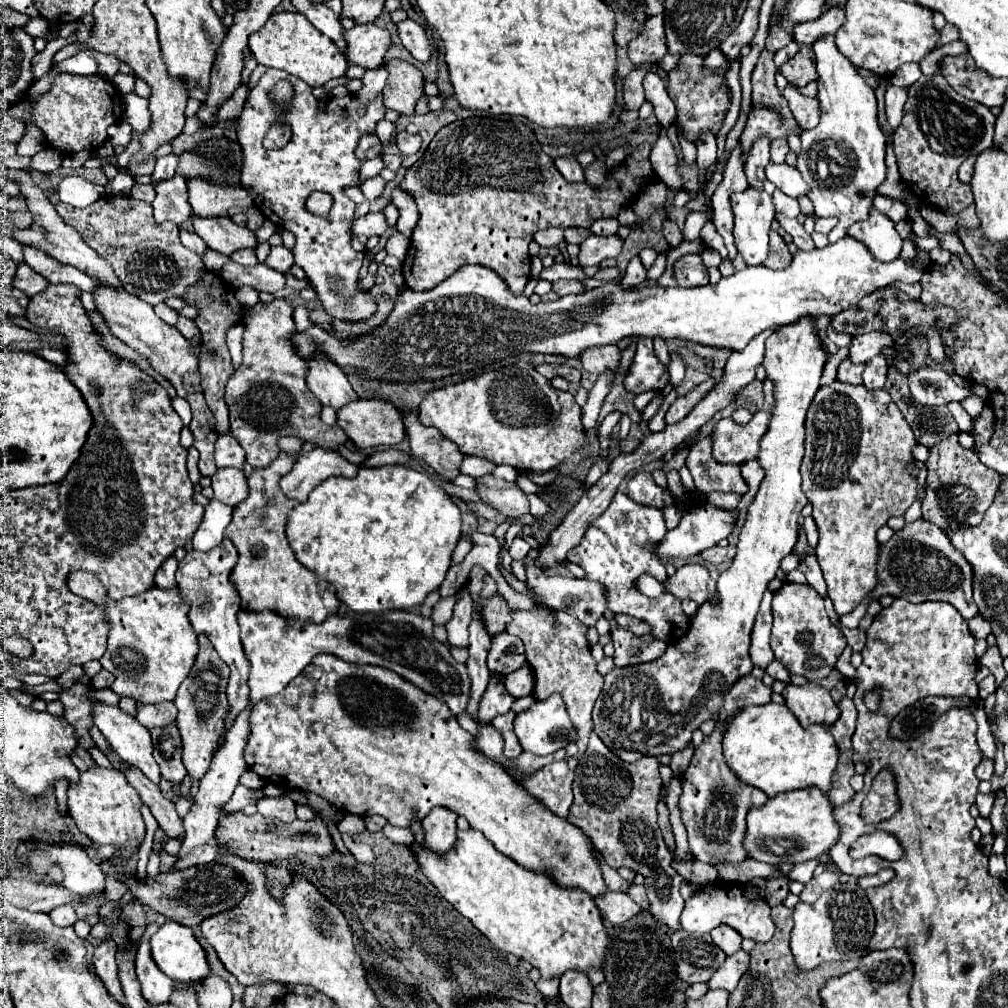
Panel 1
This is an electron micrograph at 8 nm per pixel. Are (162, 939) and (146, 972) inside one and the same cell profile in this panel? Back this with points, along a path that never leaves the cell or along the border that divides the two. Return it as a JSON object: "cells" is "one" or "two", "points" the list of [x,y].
{"cells":"two","points":[[160,926],[150,937],[151,958],[159,967],[159,970],[171,978],[174,983]]}

